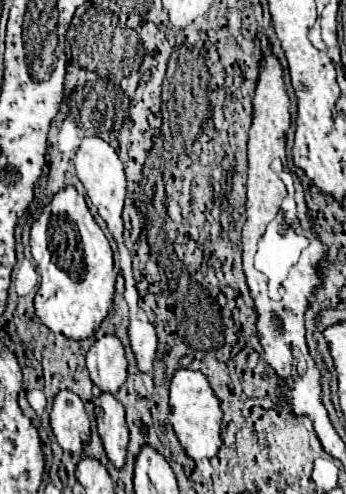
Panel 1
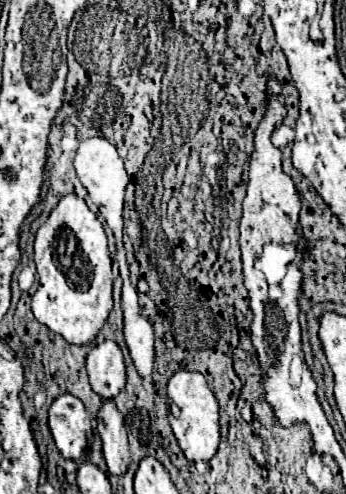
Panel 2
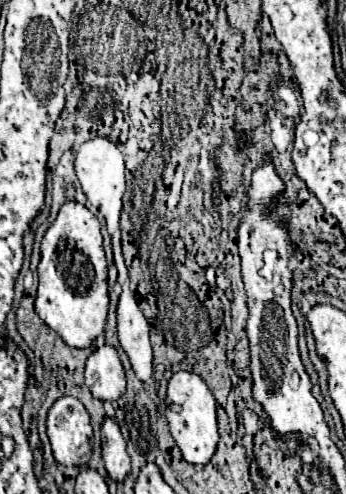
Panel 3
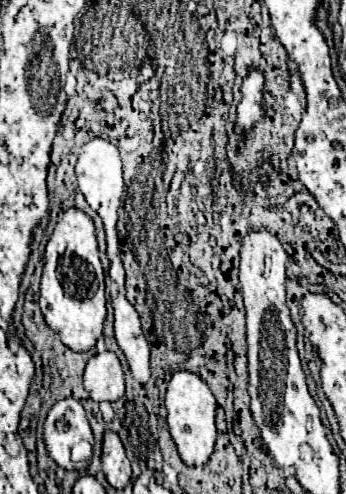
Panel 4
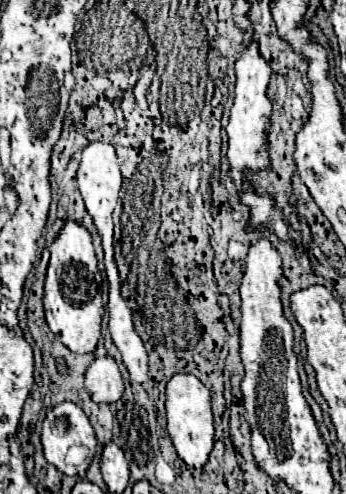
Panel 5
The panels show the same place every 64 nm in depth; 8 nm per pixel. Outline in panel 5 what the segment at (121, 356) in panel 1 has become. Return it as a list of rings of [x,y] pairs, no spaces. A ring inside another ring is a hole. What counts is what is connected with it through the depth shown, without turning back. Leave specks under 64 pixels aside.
[[[106,354],[96,358],[86,370],[86,390],[94,402],[118,402],[124,394],[124,380],[116,360]]]

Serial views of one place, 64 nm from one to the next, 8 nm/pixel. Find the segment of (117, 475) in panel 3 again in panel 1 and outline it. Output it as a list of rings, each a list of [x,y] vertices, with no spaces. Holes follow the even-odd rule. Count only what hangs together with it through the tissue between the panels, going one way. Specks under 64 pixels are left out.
[[[100,392],[94,400],[94,412],[98,422],[98,434],[104,442],[104,450],[116,468],[124,466],[128,448],[128,426],[124,418],[124,406],[110,392]]]

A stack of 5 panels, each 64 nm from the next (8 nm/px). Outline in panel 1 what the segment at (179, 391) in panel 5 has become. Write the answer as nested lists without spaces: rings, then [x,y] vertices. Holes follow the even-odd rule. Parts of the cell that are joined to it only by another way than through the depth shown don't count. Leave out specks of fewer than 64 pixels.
[[[182,368],[174,374],[174,378],[170,382],[170,408],[172,408],[172,416],[168,416],[168,420],[176,432],[182,448],[186,450],[186,454],[196,462],[202,458],[216,456],[222,446],[222,438],[220,438],[222,410],[220,410],[220,402],[218,402],[214,390],[210,388],[210,384],[202,372]]]

